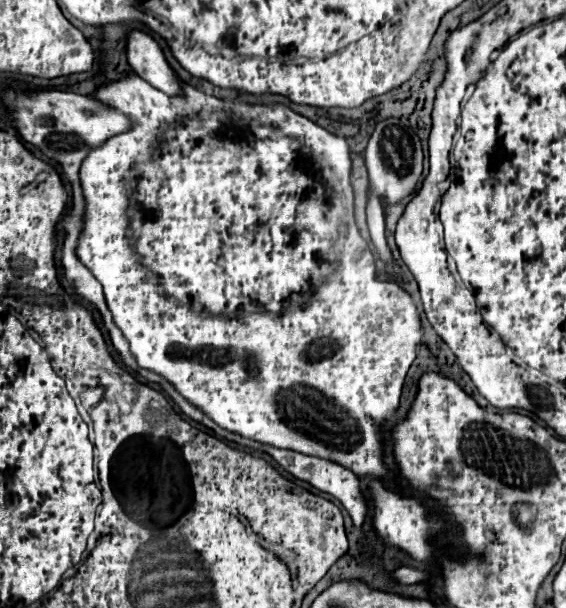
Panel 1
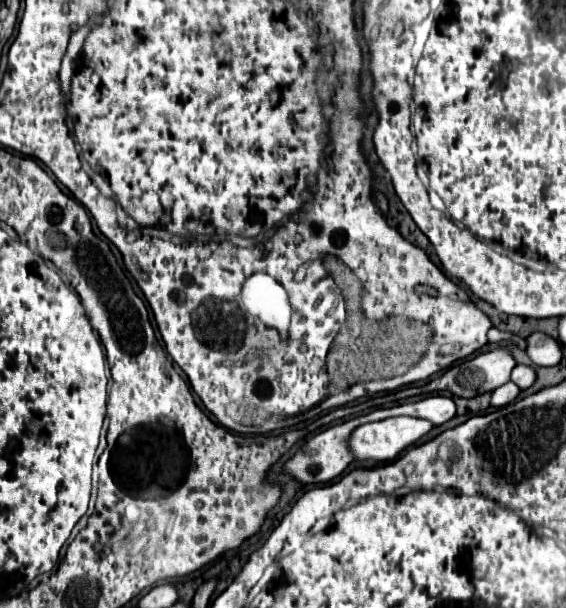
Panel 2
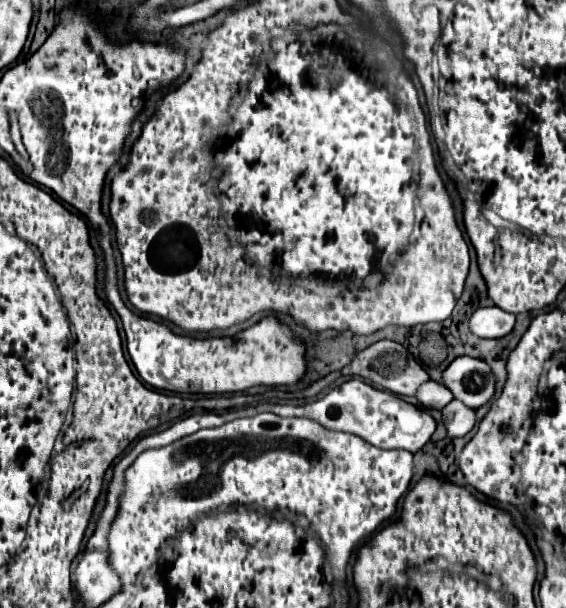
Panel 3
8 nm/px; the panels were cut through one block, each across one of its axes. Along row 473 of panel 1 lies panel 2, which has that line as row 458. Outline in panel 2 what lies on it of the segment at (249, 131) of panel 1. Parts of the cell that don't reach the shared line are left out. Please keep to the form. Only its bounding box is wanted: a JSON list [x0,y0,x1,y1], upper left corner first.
[346,416,432,462]

